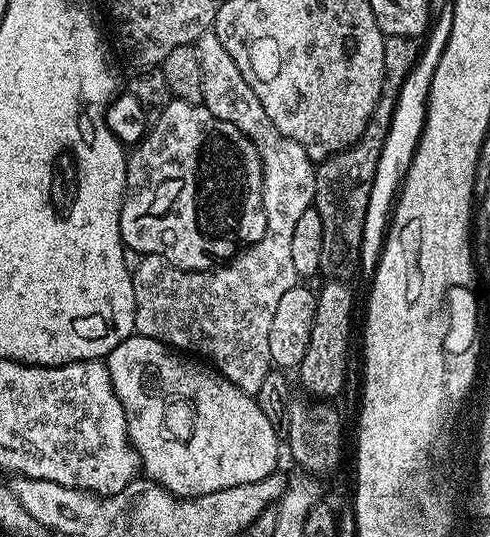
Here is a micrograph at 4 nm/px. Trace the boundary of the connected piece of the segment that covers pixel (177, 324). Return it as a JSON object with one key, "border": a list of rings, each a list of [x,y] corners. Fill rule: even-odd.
{"border":[[[212,30],[204,32],[197,39],[196,50],[199,54],[199,70],[203,70],[203,98],[201,103],[215,118],[223,118],[223,122],[231,122],[235,130],[239,130],[256,146],[263,170],[263,210],[265,211],[265,229],[259,242],[241,249],[232,260],[207,272],[192,272],[186,268],[177,268],[162,256],[142,255],[141,260],[132,269],[135,286],[135,332],[138,336],[155,338],[169,345],[174,350],[194,348],[198,357],[204,358],[220,372],[229,383],[234,384],[247,395],[256,397],[259,386],[263,386],[263,378],[271,371],[271,318],[275,318],[275,306],[279,306],[279,298],[287,294],[287,290],[298,287],[299,277],[291,259],[291,238],[295,234],[295,226],[303,210],[313,207],[315,194],[315,164],[299,142],[291,142],[287,134],[275,127],[275,122],[267,118],[267,110],[263,110],[263,102],[255,98],[255,90],[247,86],[247,78],[239,74],[239,66],[227,54],[227,46],[219,42]]]}

